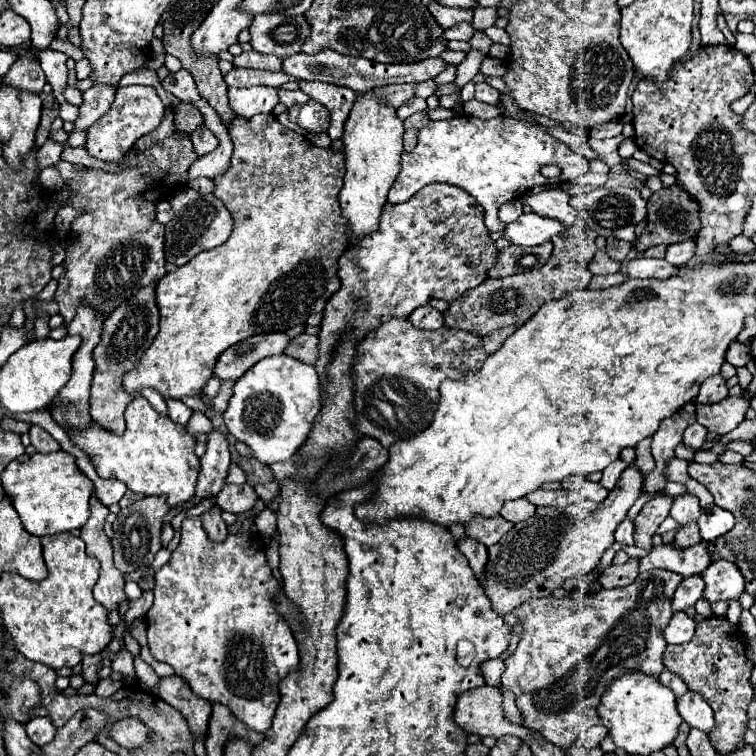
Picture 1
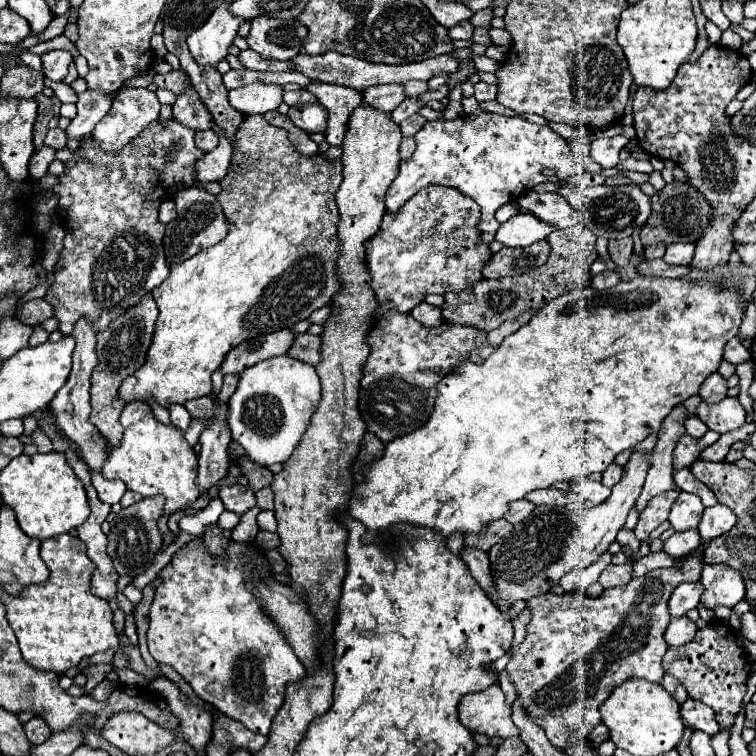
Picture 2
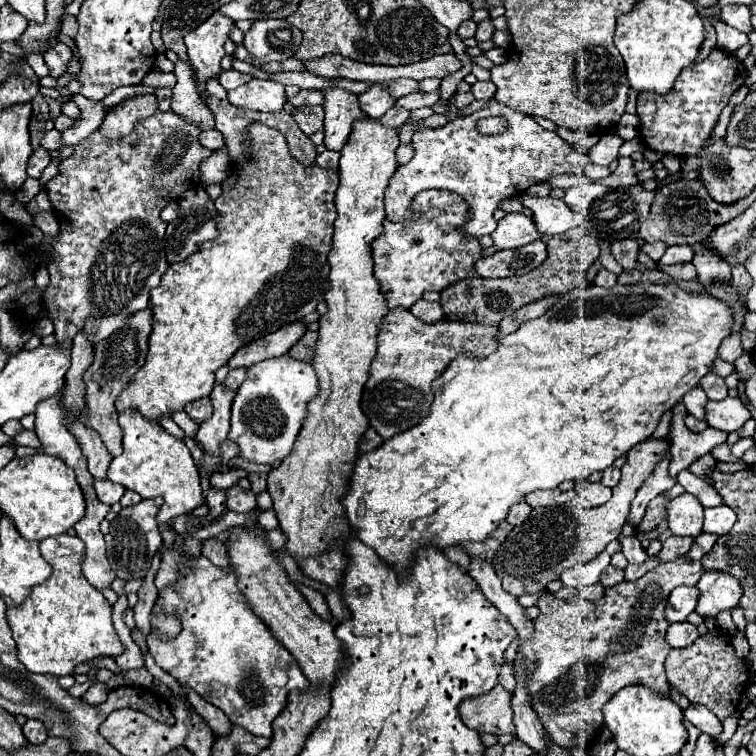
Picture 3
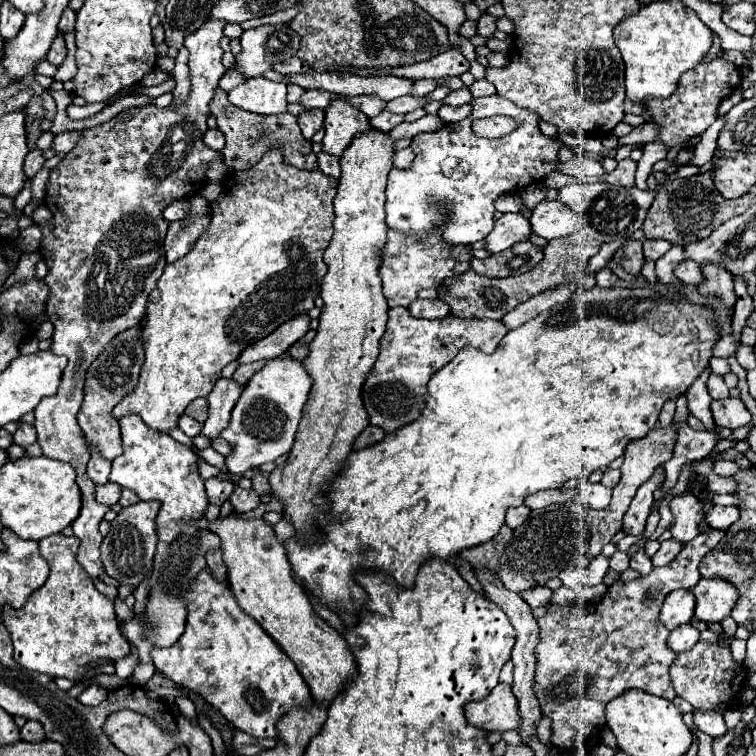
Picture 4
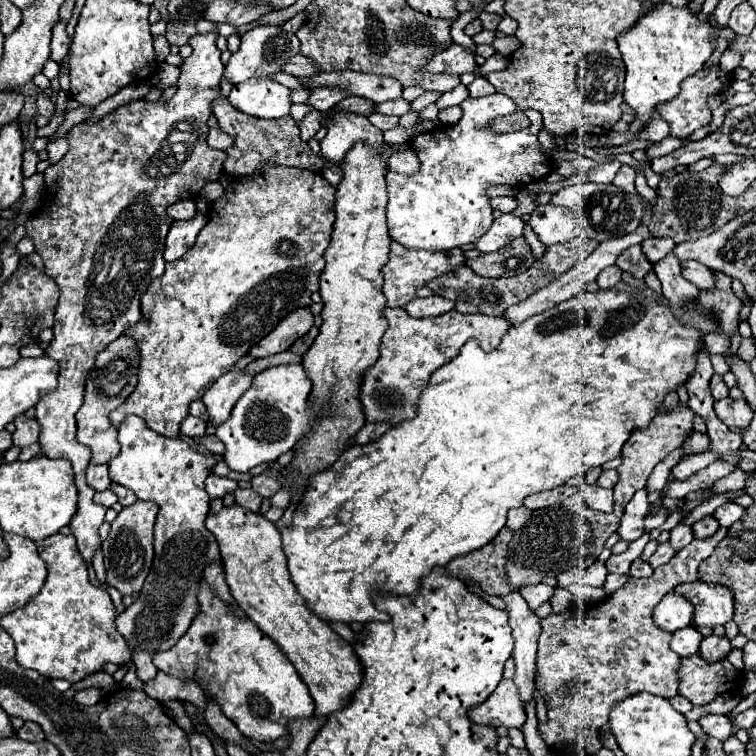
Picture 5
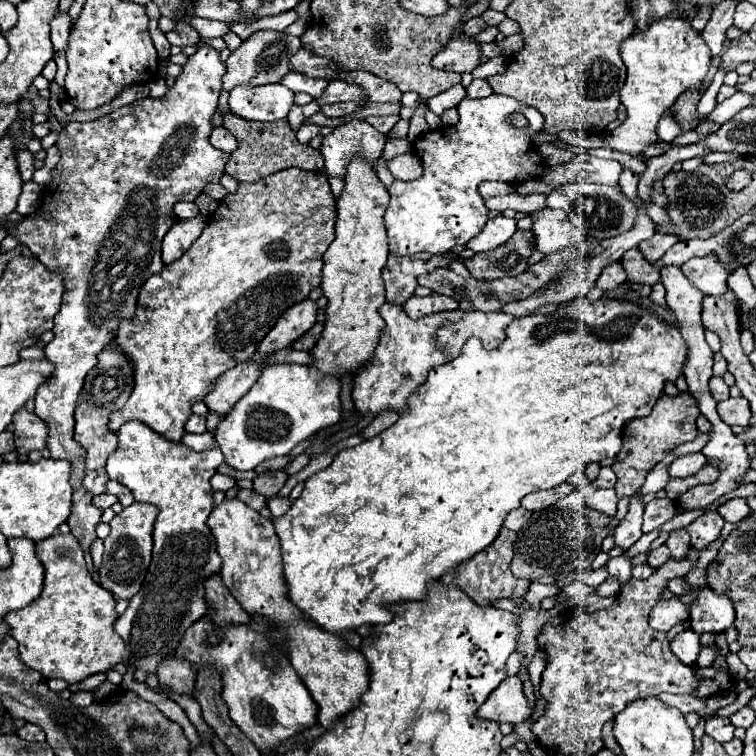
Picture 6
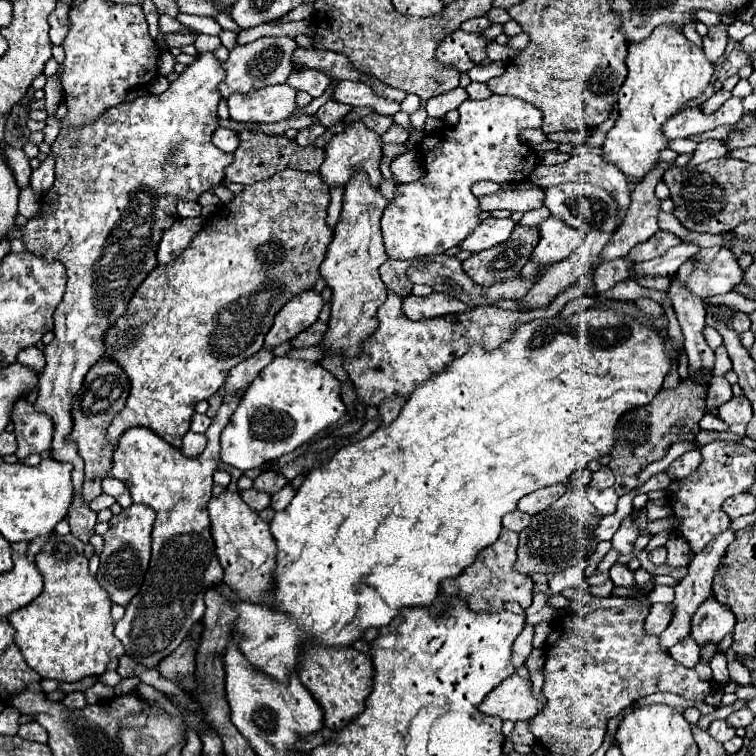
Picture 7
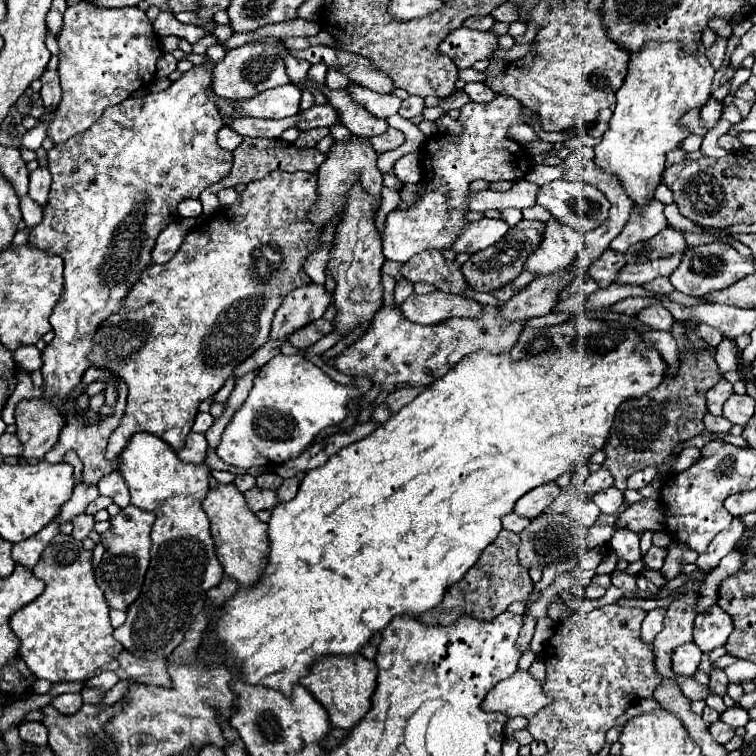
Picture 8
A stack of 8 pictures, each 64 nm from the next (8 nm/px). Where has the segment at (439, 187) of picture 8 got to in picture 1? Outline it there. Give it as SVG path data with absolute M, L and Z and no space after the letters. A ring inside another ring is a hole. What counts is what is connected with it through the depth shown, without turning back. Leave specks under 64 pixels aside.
M456 116L452 120L430 122L418 132L418 144L412 152L402 152L402 168L396 182L390 188L388 202L406 202L420 188L434 182L448 182L460 186L486 210L486 226L490 232L502 232L506 228L498 218L498 208L504 202L522 198L524 192L538 184L552 184L552 180L540 174L540 166L554 164L562 168L562 174L554 178L554 184L576 180L590 170L588 158L576 154L570 146L546 134L540 126L532 126L508 116L480 120L474 116Z

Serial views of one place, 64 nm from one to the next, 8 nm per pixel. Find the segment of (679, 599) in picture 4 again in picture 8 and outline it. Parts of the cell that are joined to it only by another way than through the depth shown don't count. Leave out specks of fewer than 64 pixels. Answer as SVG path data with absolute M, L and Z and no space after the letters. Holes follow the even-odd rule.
M656 608L656 610L650 610L648 616L644 618L642 622L642 640L644 642L652 642L656 638L656 634L662 630L662 622L664 622L664 616L666 616L666 608Z

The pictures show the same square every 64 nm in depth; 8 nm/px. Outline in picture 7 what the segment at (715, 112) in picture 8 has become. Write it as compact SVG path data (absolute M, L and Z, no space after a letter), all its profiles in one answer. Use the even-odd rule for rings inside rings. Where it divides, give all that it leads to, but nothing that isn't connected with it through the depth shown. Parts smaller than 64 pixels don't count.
M720 90L720 92L716 92L716 94L712 94L702 106L704 106L704 114L712 114L712 112L716 112L728 98L732 96L732 92L730 90Z

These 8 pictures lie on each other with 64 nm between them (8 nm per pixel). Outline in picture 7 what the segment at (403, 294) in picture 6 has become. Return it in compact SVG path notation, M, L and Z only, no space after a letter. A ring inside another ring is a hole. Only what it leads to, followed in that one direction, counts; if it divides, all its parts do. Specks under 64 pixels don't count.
M424 256L412 258L412 260L386 260L380 266L382 282L386 284L386 288L390 292L394 292L398 298L404 300L406 296L410 296L412 286L414 286L408 278L408 270L410 270L410 266L416 266L420 262L424 262Z

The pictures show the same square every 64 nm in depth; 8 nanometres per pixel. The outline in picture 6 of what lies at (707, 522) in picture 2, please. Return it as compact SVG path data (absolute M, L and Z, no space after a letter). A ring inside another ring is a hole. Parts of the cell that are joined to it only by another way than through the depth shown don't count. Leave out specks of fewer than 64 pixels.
M734 498L734 500L728 500L726 504L722 504L722 506L718 508L718 514L720 514L726 522L736 524L736 522L740 522L744 516L750 514L750 508L748 508L748 504L746 504L744 498Z

